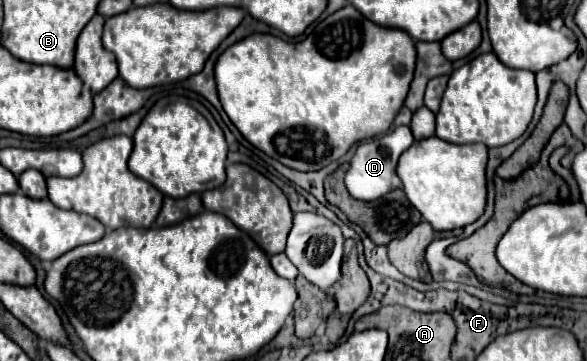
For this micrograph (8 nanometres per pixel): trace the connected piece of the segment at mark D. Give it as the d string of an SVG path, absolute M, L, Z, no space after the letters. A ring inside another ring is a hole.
M398 126L392 132L386 132L382 136L376 136L372 140L360 144L356 148L356 154L350 160L348 172L344 174L344 186L350 192L350 196L356 200L370 202L370 200L376 200L376 198L400 188L400 180L396 176L396 162L398 162L400 154L412 146L412 142L414 142L414 138L412 138L410 128Z

